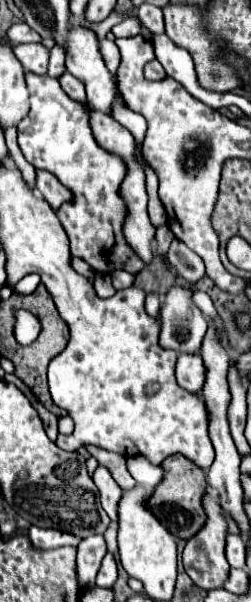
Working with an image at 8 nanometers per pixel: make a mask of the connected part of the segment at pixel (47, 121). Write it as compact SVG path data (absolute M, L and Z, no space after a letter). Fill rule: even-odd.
M27 72L25 82L31 108L17 126L19 148L29 164L53 172L73 194L71 202L61 204L55 212L69 238L72 256L83 258L99 274L111 274L113 270L127 270L133 276L139 274L147 264L123 236L127 208L119 190L127 176L125 160L97 144L89 126L91 108L71 100L61 90L59 80Z

